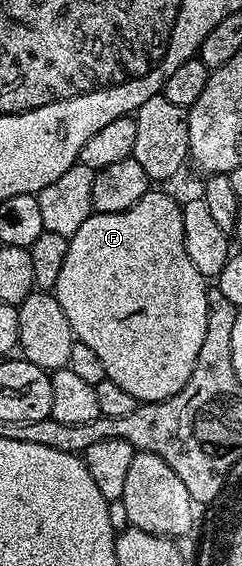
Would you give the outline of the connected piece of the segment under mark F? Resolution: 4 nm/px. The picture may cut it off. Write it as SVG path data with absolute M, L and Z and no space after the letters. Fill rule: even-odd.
M156 191L145 193L143 199L139 199L139 203L135 203L135 207L131 207L127 211L94 212L93 216L87 219L87 223L83 223L83 227L79 227L79 231L75 231L75 235L69 238L67 259L63 259L63 271L59 271L55 290L59 307L63 307L63 315L67 315L67 323L71 323L73 328L74 338L87 343L87 347L91 347L91 351L95 351L95 356L103 362L106 378L119 383L119 387L123 387L123 391L127 391L127 395L131 395L138 403L166 401L168 397L175 395L185 386L187 379L191 379L195 359L199 359L199 347L203 347L203 335L207 335L208 294L206 278L195 269L184 246L182 206L175 198L168 197L165 193L156 193Z

